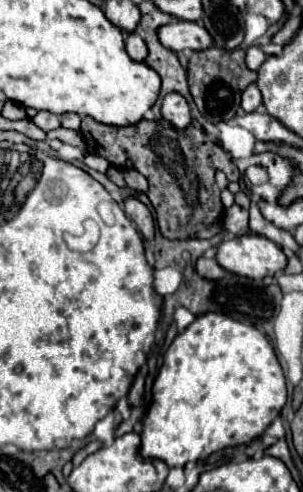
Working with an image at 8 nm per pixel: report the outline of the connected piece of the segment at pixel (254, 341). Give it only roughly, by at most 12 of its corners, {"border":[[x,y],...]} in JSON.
{"border":[[221,313],[175,337],[141,457],[249,445],[287,401],[267,337]]}

